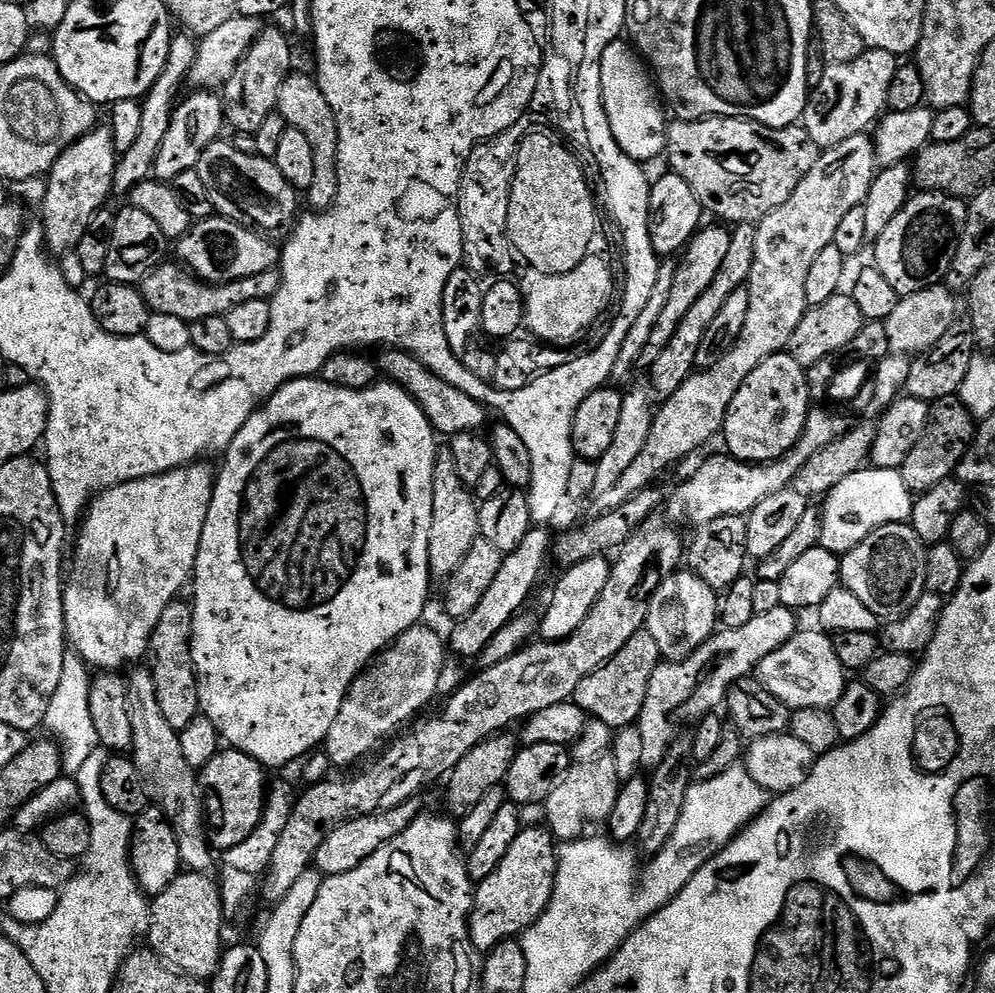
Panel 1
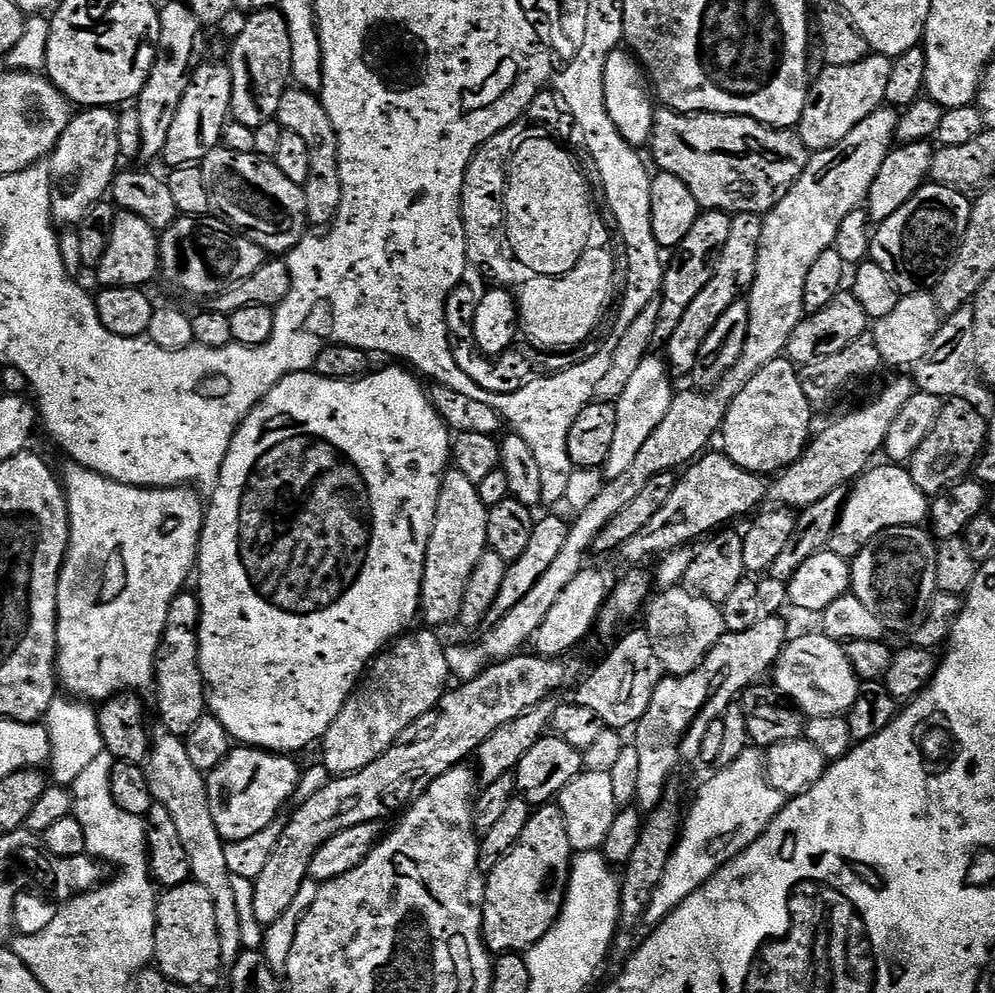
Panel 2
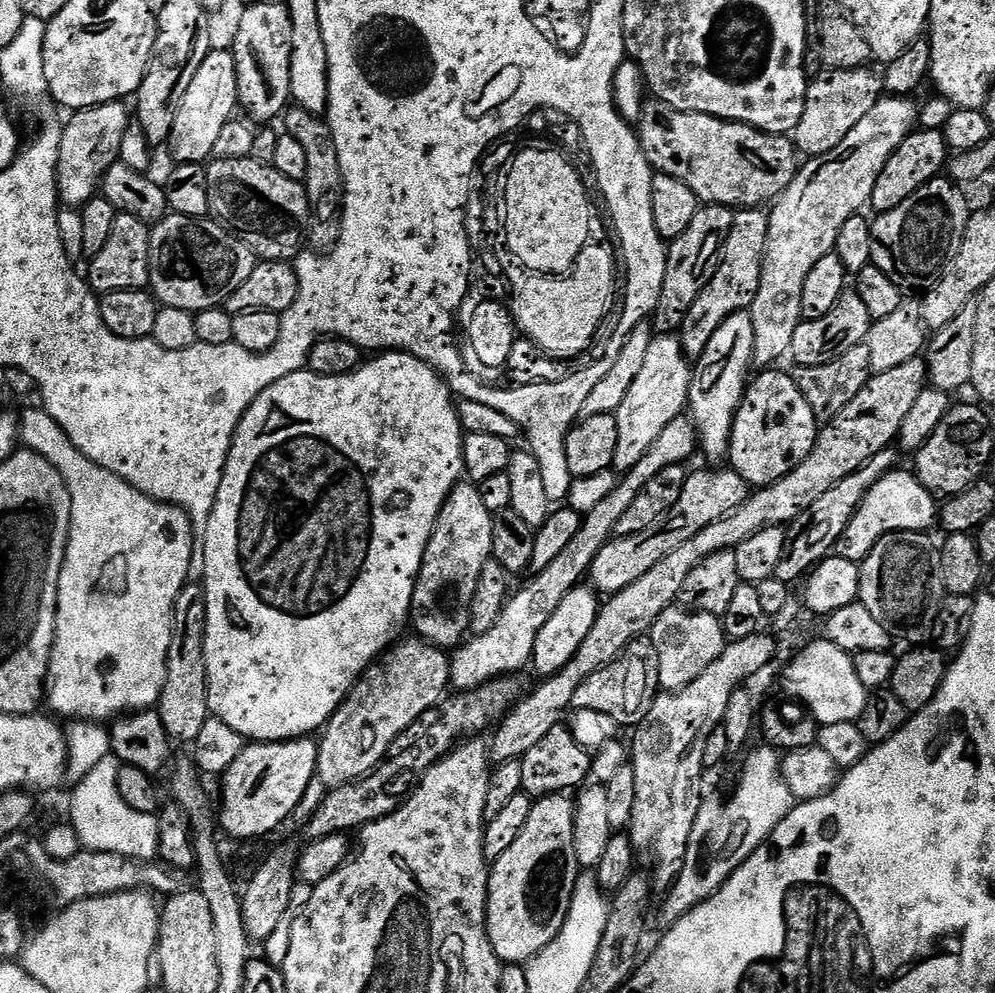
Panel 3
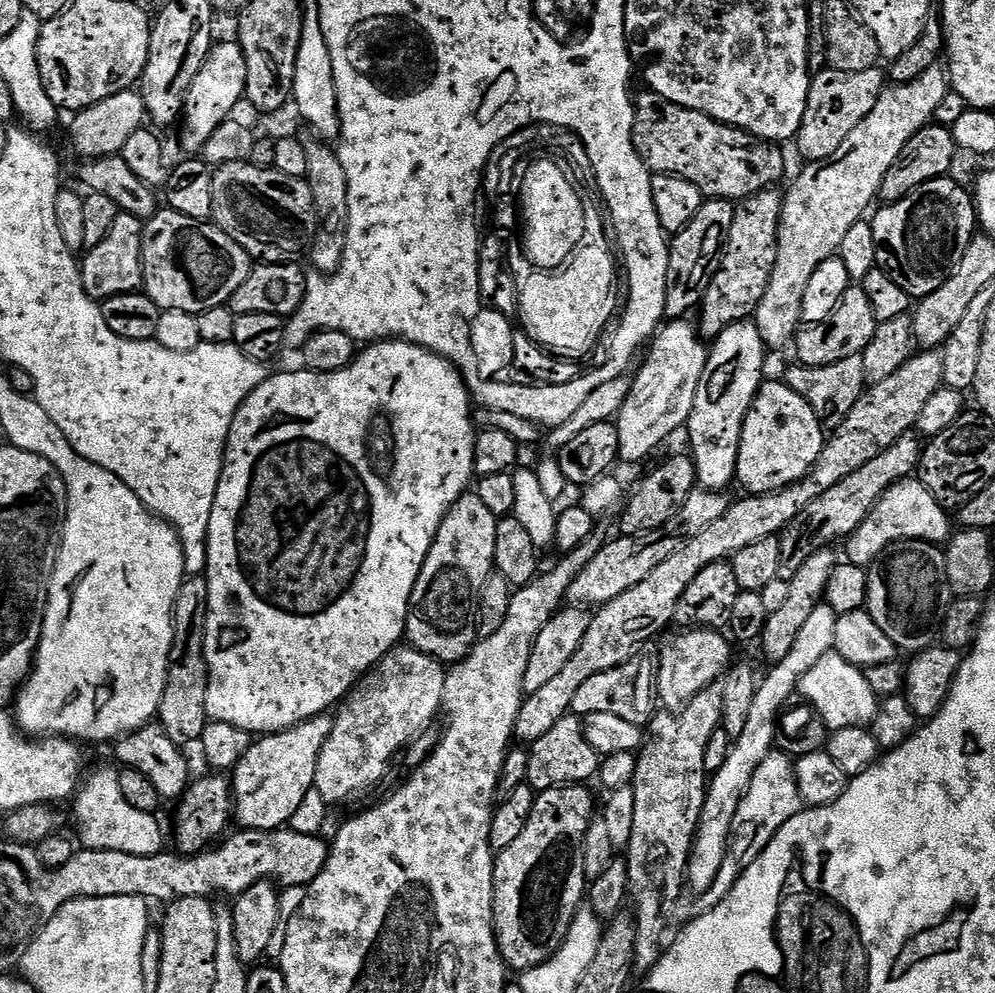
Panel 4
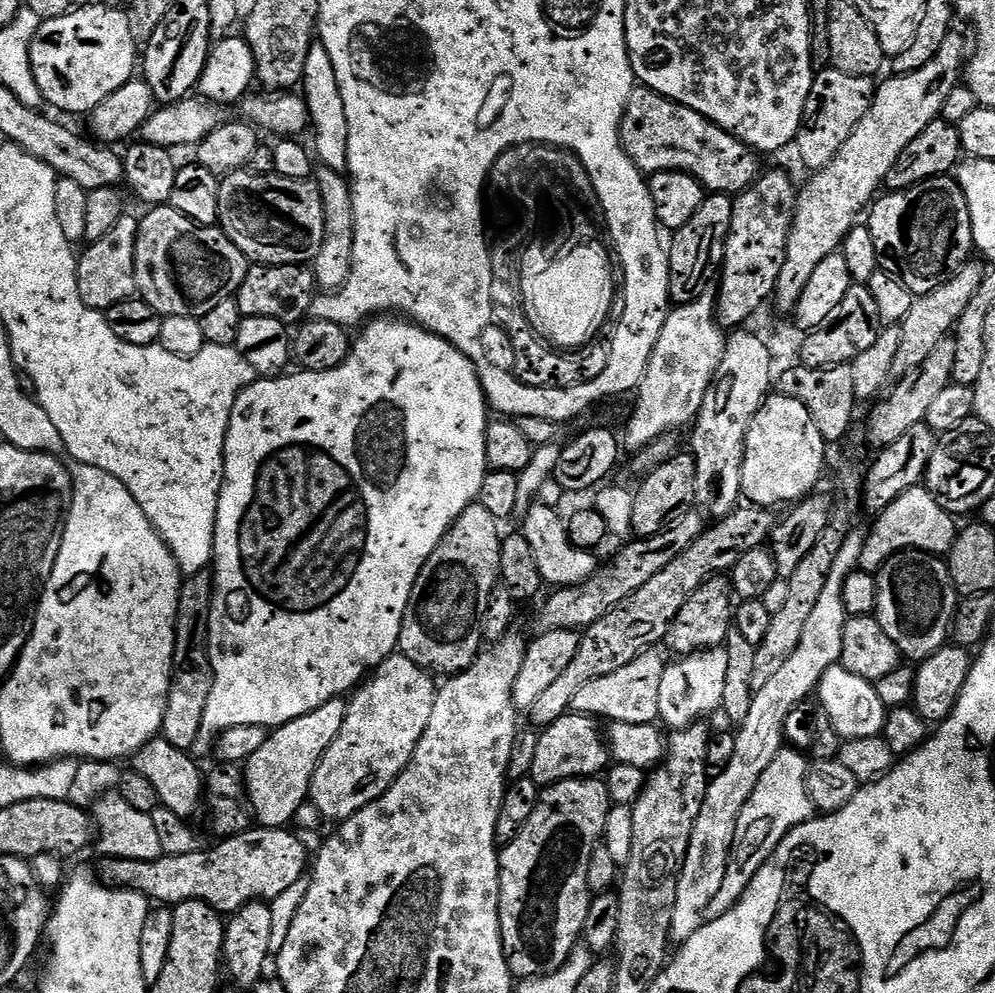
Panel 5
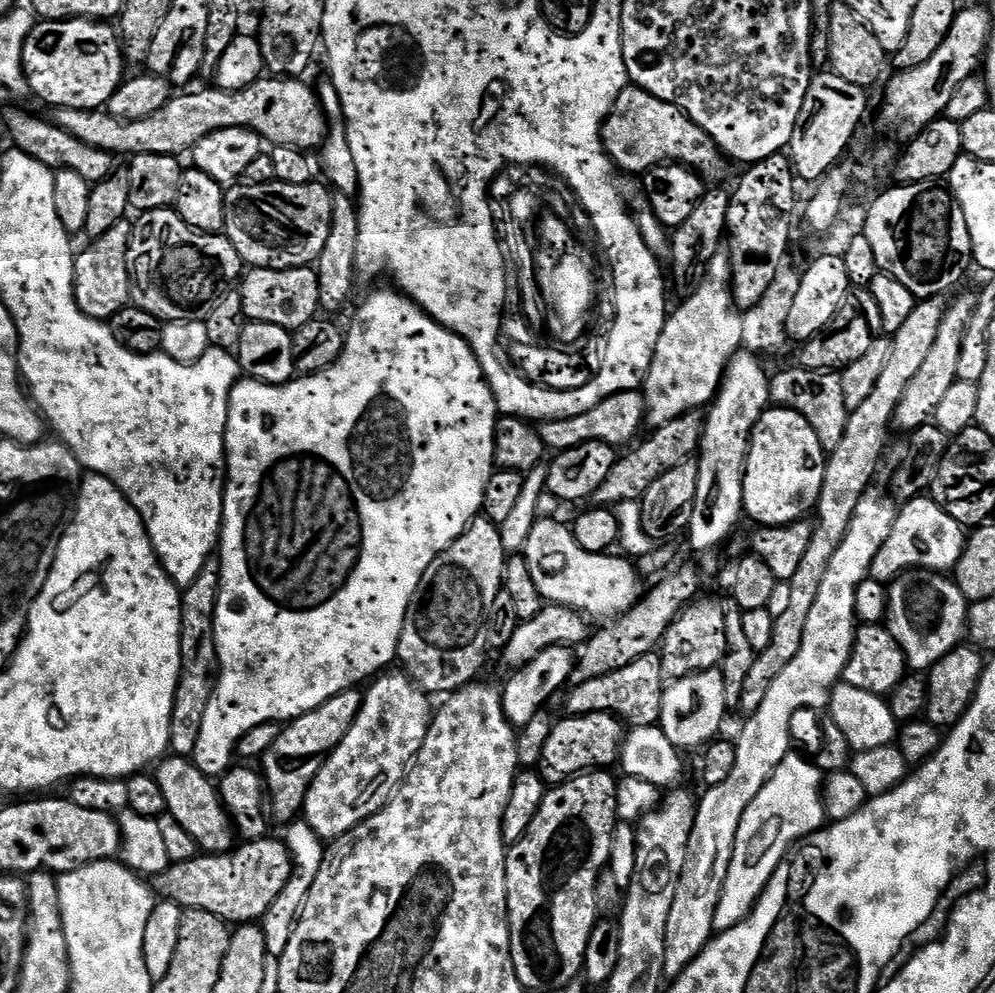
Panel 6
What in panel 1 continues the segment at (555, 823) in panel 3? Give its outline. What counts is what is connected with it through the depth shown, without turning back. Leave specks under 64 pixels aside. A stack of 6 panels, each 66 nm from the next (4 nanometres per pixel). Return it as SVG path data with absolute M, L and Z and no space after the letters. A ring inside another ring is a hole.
M521 827L518 838L514 838L514 846L510 846L506 858L498 862L498 870L475 885L468 929L477 952L487 954L503 940L519 937L534 922L538 922L554 894L557 855L558 841L547 827Z

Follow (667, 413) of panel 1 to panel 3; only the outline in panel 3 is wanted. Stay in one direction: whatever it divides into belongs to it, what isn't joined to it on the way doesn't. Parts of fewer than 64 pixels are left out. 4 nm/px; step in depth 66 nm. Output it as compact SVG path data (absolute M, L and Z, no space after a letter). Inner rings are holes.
M885 95L834 150L811 157L808 165L797 171L788 189L771 205L762 282L750 309L754 322L752 363L757 369L771 369L791 353L794 330L798 330L804 319L802 286L806 286L806 278L815 264L833 255L838 230L842 230L846 218L857 215L863 209L860 207L871 201L874 182L878 182L882 166L886 166L890 154L894 154L917 127L916 102L906 96ZM680 415L664 430L652 446L638 459L637 464L619 477L614 490L606 495L606 498L598 502L589 512L583 513L578 534L574 534L570 546L546 566L546 570L535 573L525 588L515 589L514 594L509 595L504 603L502 614L498 614L498 622L486 634L472 636L467 642L461 643L450 656L450 684L453 689L462 692L471 692L474 688L481 688L492 680L509 674L517 674L532 663L534 654L534 642L538 642L538 630L550 622L550 614L558 610L562 598L570 594L587 577L598 550L606 546L608 541L616 536L616 527L621 520L622 514L638 498L638 494L650 482L650 478L658 478L666 466L684 464L692 455L697 455L698 437L696 425L687 415Z

